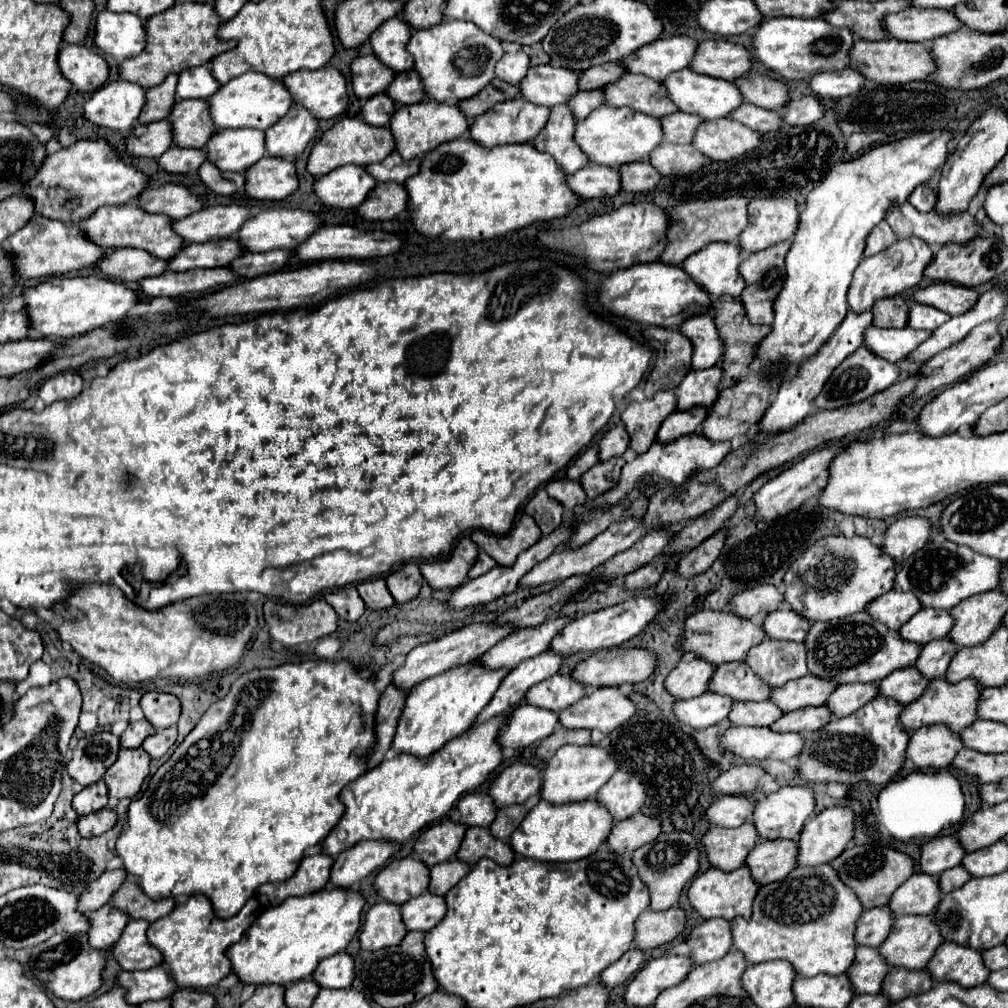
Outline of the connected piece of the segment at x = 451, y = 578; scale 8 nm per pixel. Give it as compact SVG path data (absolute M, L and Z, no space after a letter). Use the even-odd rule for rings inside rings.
M463 536L449 560L421 562L419 568L431 588L435 588L435 590L457 588L467 580L467 572L475 564L477 556L479 556L477 544L469 536Z

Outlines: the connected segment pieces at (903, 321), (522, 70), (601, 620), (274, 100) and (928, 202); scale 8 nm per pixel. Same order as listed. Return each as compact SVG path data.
M901 296L877 300L873 306L873 324L877 328L905 328L909 320L909 304Z
M507 52L495 66L495 76L503 82L517 84L529 68L529 56L525 52Z
M639 596L639 598L631 598L625 604L617 604L617 606L603 608L599 612L593 612L593 614L585 614L581 618L571 620L555 636L555 640L551 640L549 652L559 654L559 656L573 656L573 654L585 654L585 652L595 652L595 650L603 650L603 648L621 646L625 640L637 636L647 626L647 622L653 620L653 616L659 612L659 608L661 608L659 598Z
M245 72L239 78L229 80L223 84L211 98L207 98L209 114L215 124L215 128L255 128L255 130L267 130L275 120L283 118L285 112L293 106L289 92L285 92L283 82L269 78L265 74Z
M921 184L919 188L915 188L913 196L909 198L909 202L919 210L919 212L929 212L935 208L935 202L937 202L937 196L935 192L927 186L927 184Z

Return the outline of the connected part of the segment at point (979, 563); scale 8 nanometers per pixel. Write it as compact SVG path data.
M929 540L927 546L909 556L905 564L897 570L895 588L911 590L915 596L919 596L923 608L949 610L965 598L995 590L999 586L999 572L1001 562L997 560L979 556L969 548L959 548L949 540Z

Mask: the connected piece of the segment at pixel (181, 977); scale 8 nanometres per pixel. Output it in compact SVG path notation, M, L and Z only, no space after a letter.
M195 894L189 896L185 902L177 904L171 914L153 922L147 930L147 940L155 944L155 948L163 954L163 966L169 970L169 976L179 988L207 988L217 984L231 972L225 950L231 944L239 942L243 932L257 918L257 906L257 900L251 898L239 914L227 920L219 920L217 916L213 916L211 902L203 894Z

